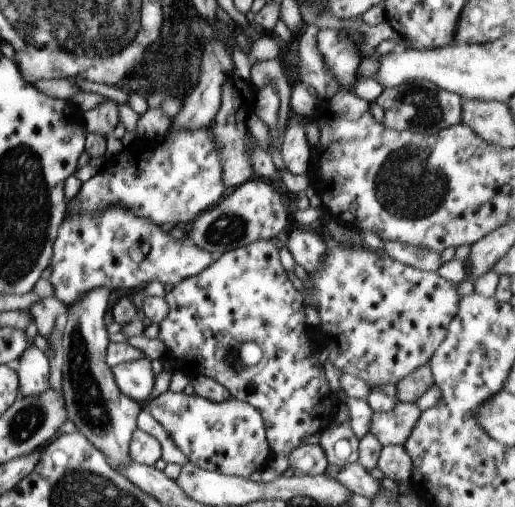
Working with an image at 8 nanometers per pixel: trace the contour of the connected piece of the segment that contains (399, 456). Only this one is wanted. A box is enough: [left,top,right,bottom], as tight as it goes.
[377,445,411,482]

